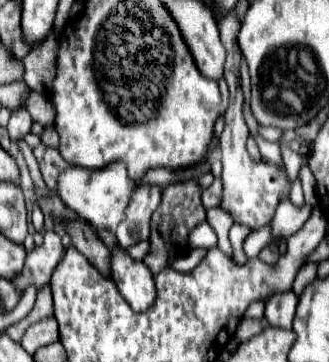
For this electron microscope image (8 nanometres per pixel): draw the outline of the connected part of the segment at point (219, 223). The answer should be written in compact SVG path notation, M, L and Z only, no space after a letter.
M215 207L215 209L207 209L207 223L215 229L217 237L219 237L219 249L233 257L233 249L231 249L231 243L229 243L229 229L231 225L235 223L233 221L233 215L221 207Z

